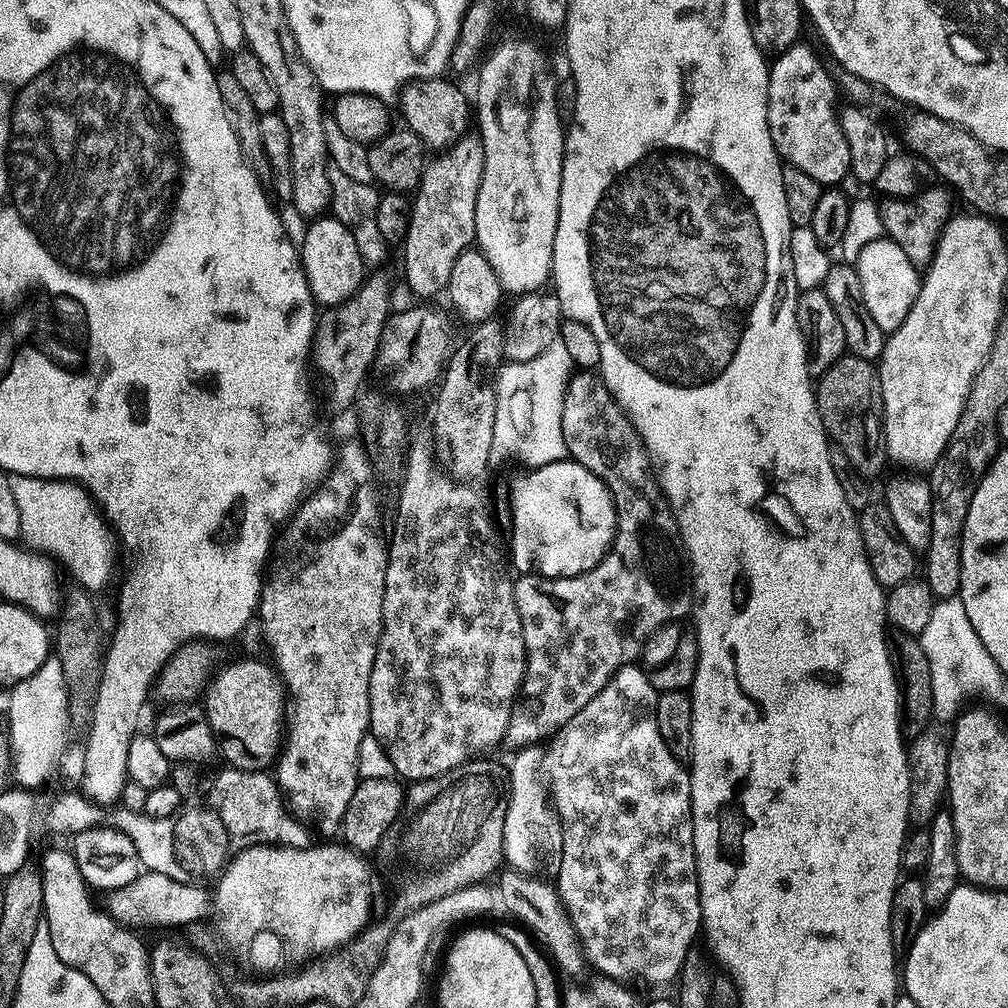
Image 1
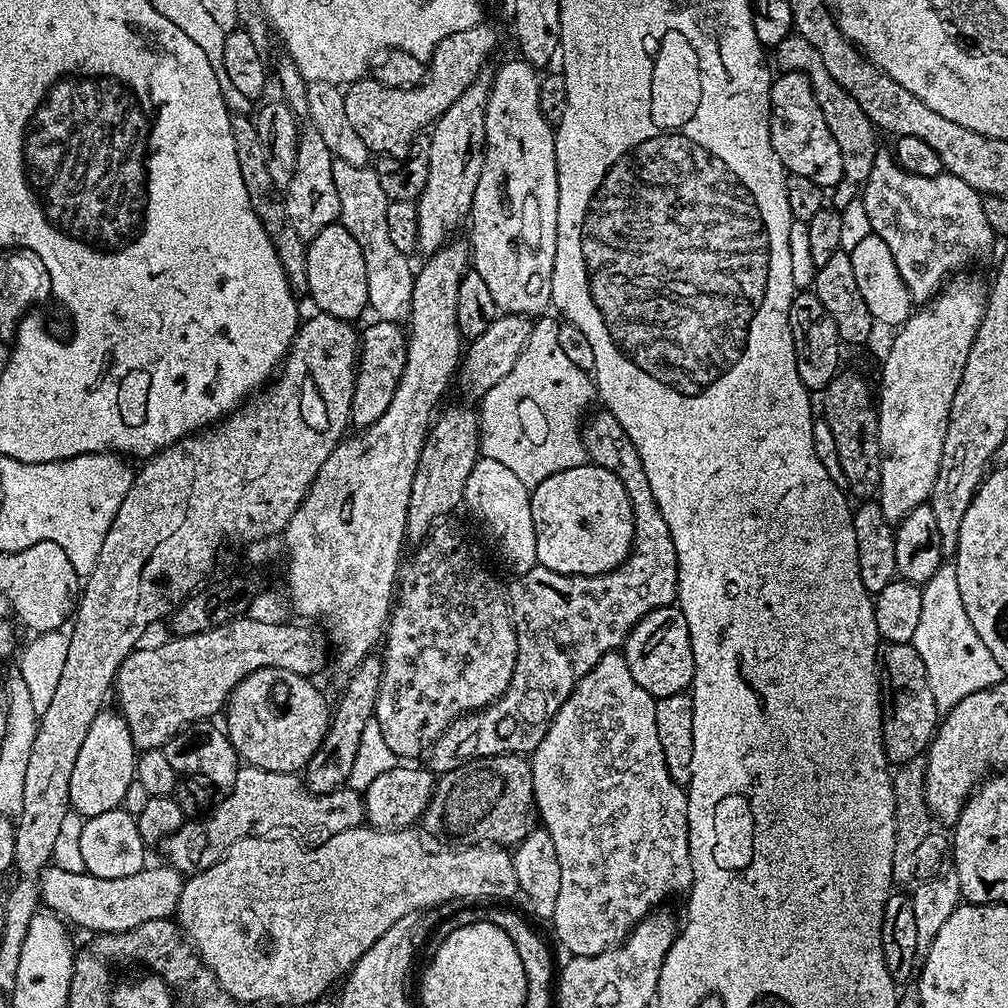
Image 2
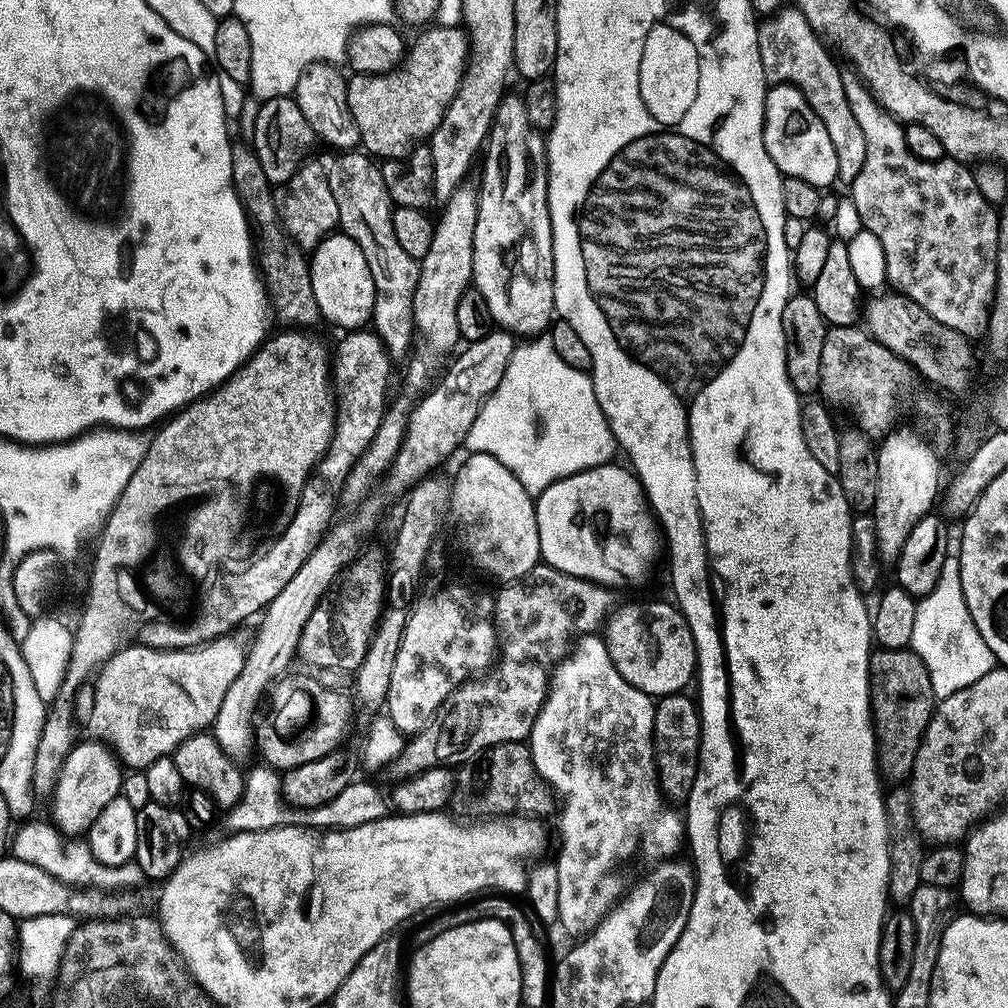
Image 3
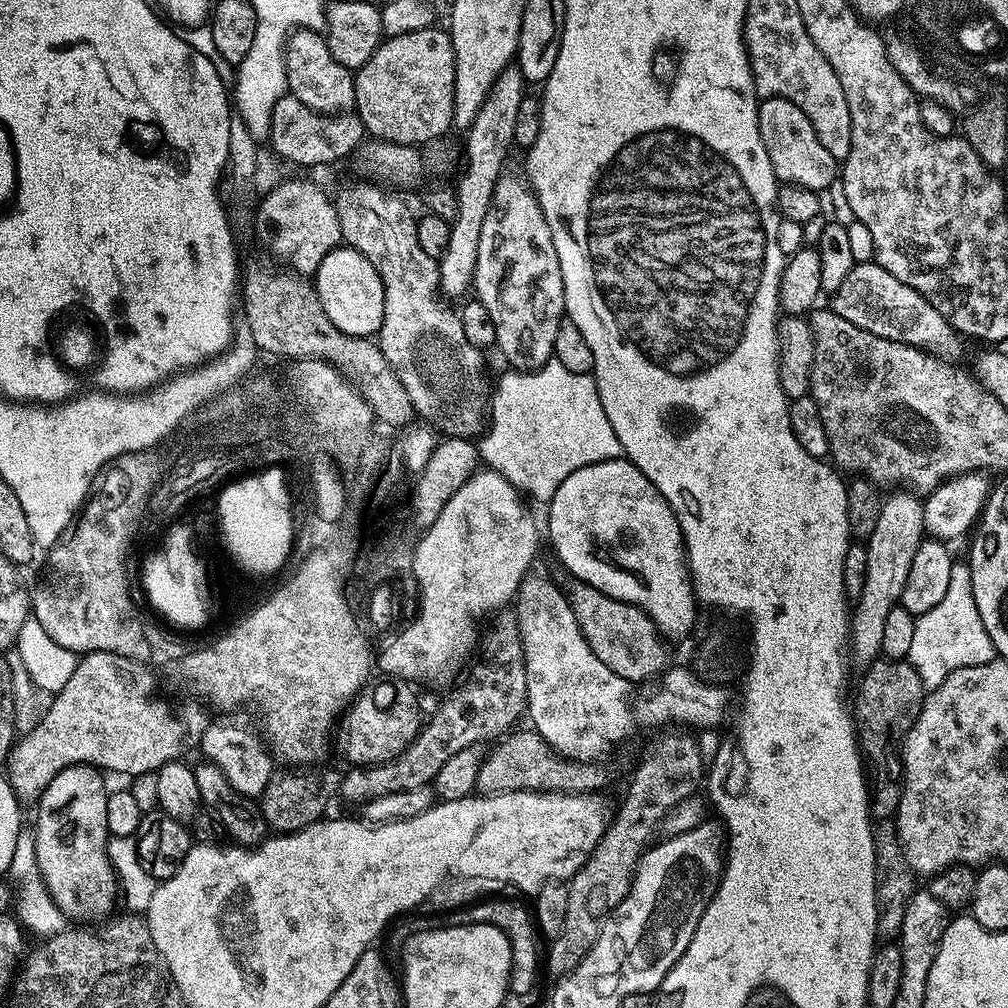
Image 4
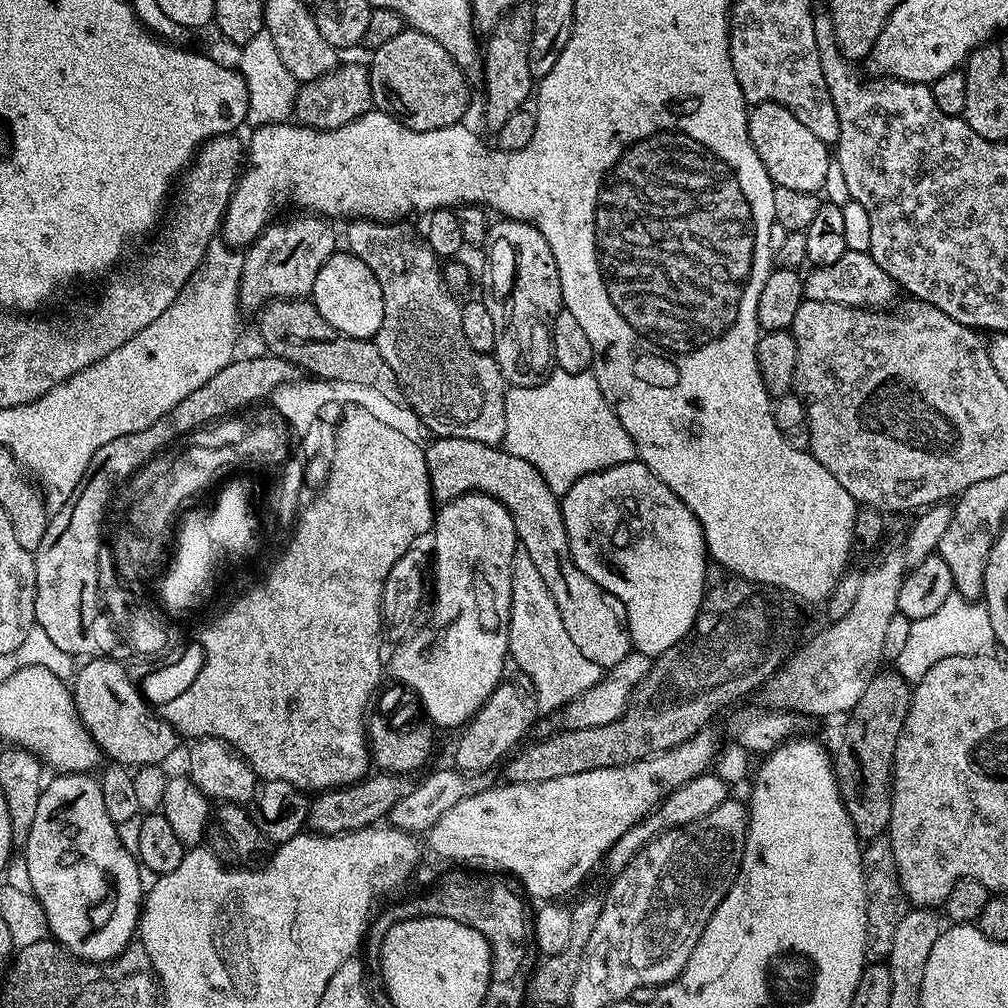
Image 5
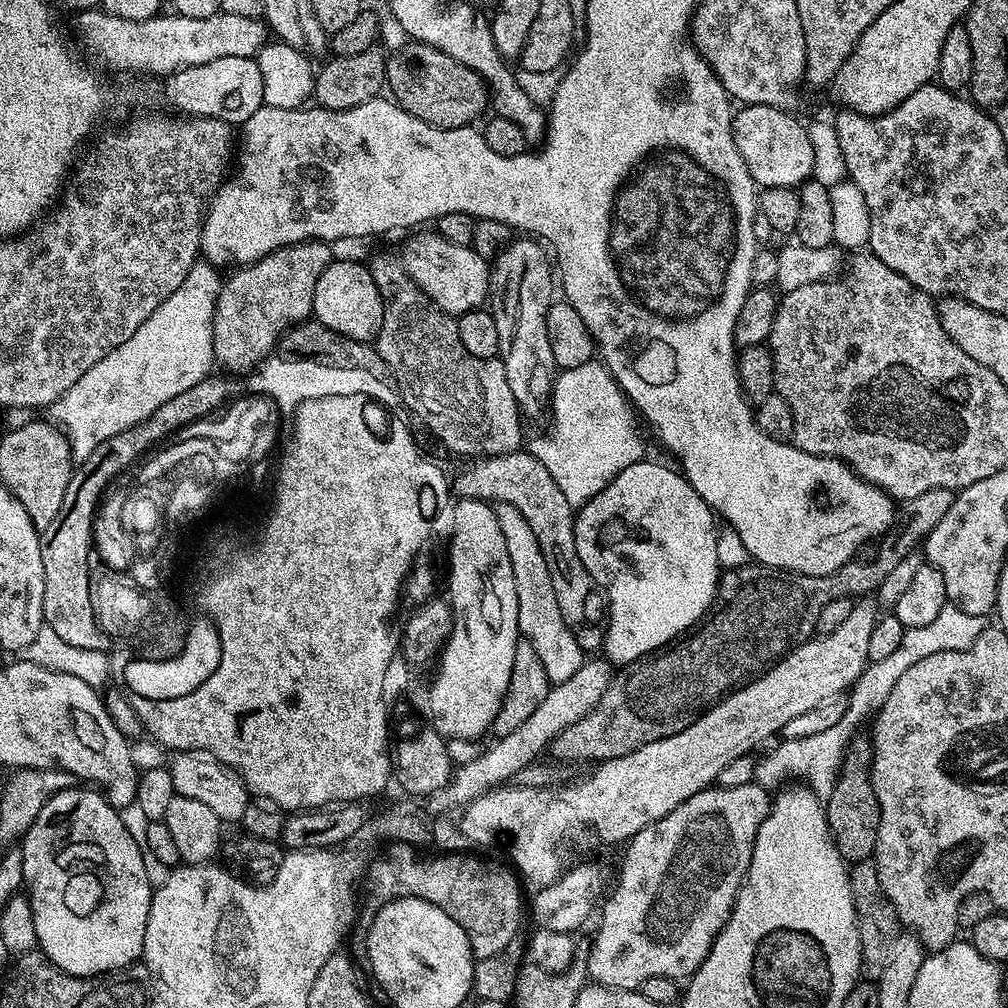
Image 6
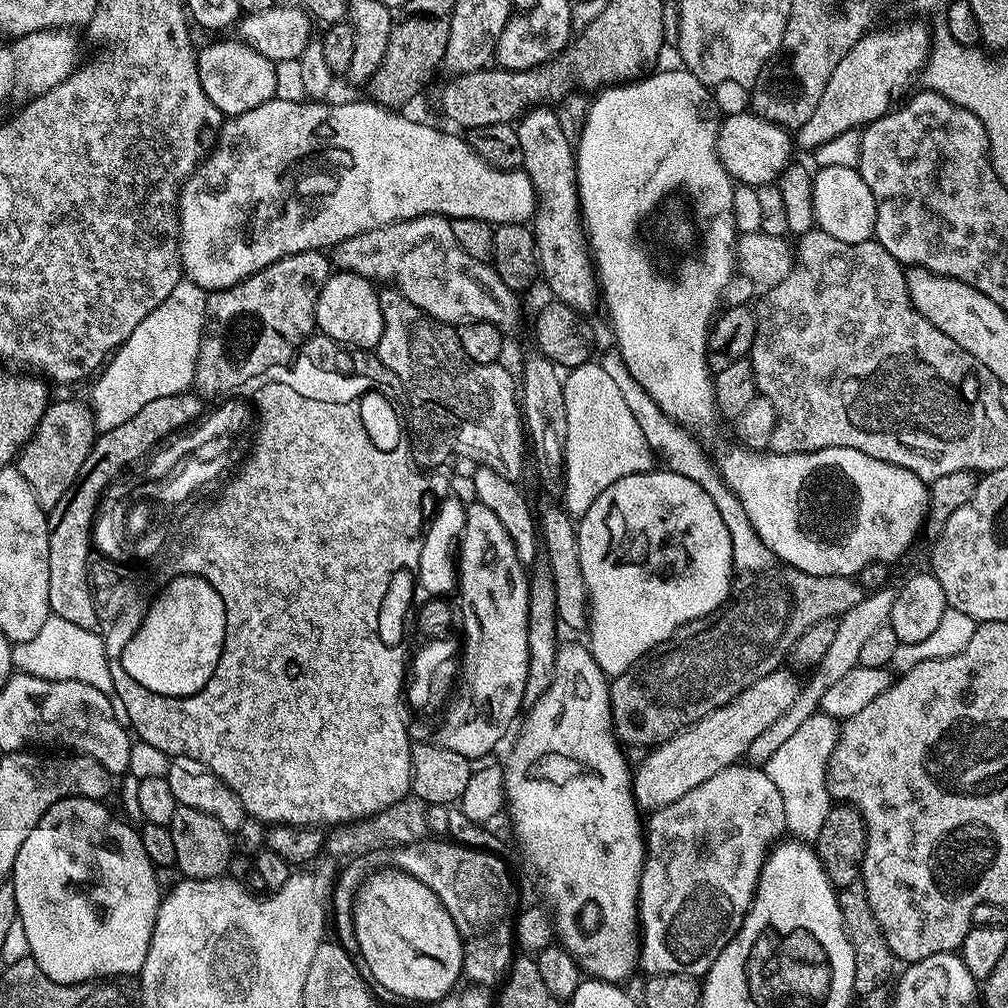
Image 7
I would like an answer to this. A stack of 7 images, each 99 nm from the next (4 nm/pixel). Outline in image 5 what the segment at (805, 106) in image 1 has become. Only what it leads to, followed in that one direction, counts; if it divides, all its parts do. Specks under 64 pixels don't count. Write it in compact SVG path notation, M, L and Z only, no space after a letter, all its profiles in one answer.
M781 104L755 105L748 113L748 133L775 187L815 193L823 189L830 163L829 145L814 138L814 133L807 126L802 126L802 122L798 122L790 110Z

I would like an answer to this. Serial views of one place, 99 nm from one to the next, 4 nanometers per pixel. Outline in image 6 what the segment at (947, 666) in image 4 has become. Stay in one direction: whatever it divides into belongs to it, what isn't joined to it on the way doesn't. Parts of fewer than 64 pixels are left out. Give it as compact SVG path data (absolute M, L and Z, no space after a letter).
M945 604L938 618L933 618L927 626L905 628L901 644L887 658L869 663L847 695L846 706L860 708L860 716L875 717L886 698L890 698L890 690L894 690L898 678L902 678L902 674L906 674L910 666L922 662L922 658L930 658L930 654L942 654L946 650L966 650L975 642L978 634L982 634L985 626L985 617L966 614L966 610L958 610L953 604Z

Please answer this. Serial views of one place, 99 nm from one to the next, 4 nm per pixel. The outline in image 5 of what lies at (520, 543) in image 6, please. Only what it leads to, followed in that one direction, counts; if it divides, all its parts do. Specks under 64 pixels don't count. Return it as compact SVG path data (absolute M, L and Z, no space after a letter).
M517 547L512 559L510 578L510 622L508 623L508 655L521 673L530 678L536 691L536 706L541 713L556 712L590 690L602 679L602 669L590 658L582 655L577 644L570 639L562 614L558 614L558 602L542 579L538 566L526 550Z

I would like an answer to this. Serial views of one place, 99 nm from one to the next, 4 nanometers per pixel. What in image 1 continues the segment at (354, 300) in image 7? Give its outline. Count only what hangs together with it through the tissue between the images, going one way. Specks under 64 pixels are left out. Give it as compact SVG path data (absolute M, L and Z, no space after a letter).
M331 214L313 219L309 224L312 225L304 232L304 245L299 245L298 255L304 266L312 298L320 306L346 302L366 279L366 265L362 254L358 254L358 242L354 242L354 234L350 234L347 226Z

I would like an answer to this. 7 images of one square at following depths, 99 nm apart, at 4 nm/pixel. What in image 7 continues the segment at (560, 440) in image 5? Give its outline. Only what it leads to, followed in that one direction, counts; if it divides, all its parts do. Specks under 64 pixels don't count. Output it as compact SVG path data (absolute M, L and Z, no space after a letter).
M589 362L571 369L563 377L564 401L566 402L566 454L564 455L564 495L562 507L569 516L579 518L594 506L594 498L606 490L618 478L626 478L630 474L653 471L654 453L646 442L646 434L642 434L642 426L630 414L630 406L622 399L622 390L606 374L603 363Z

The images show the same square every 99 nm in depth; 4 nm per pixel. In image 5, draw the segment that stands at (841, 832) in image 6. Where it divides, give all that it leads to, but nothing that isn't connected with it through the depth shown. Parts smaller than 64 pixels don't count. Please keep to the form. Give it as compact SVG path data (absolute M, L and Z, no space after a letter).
M881 670L868 683L862 698L858 698L858 706L854 706L843 721L844 733L840 736L836 752L834 748L836 785L840 787L846 814L850 814L850 822L861 841L873 840L888 831L892 813L894 750L911 701L912 688L909 681L901 678L895 670Z

